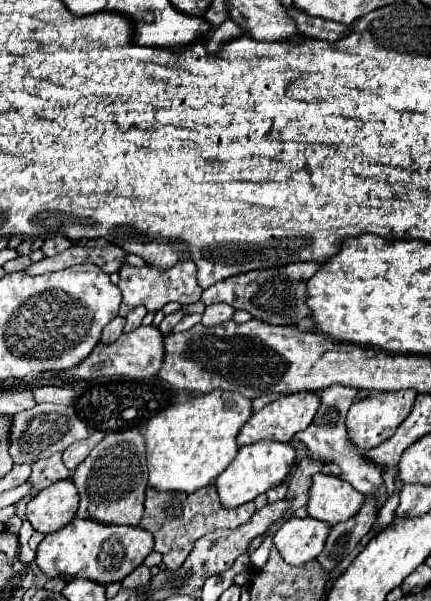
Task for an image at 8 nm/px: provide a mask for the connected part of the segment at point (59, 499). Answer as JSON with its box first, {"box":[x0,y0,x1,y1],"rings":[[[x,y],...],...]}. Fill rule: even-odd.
{"box":[26,480,80,532],"rings":[[[60,480],[40,490],[26,504],[26,518],[36,532],[56,532],[76,516],[78,500],[80,498],[72,480]]]}

